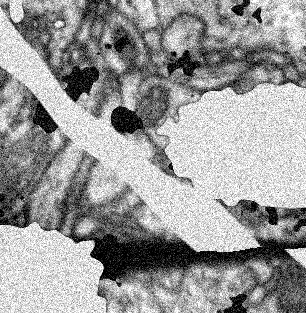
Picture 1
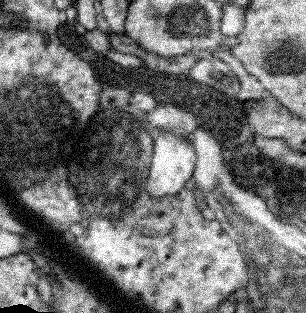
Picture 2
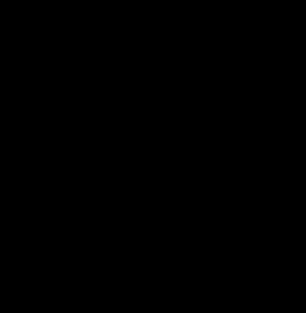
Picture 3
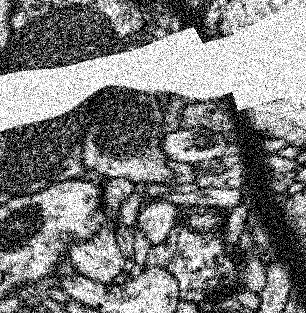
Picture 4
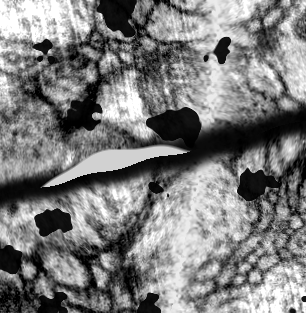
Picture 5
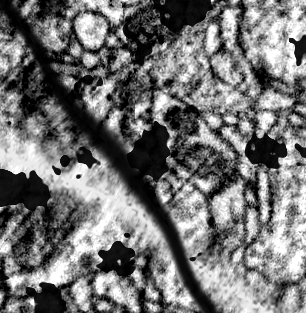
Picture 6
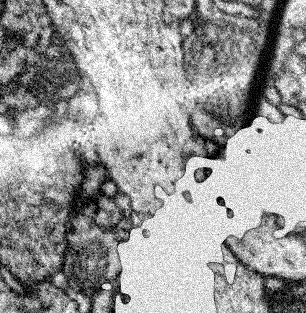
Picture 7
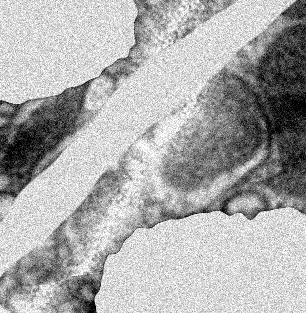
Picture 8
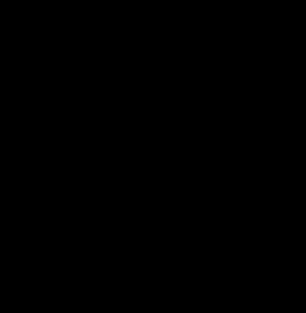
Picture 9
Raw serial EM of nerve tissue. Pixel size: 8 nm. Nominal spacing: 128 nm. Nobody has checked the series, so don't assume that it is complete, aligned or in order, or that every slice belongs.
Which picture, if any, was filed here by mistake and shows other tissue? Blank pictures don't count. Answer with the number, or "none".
7

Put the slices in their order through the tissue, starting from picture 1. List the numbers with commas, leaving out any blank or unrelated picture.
1, 5, 6, 4, 8, 2

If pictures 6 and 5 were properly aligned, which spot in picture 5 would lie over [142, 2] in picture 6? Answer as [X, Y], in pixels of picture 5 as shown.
[169, 42]

